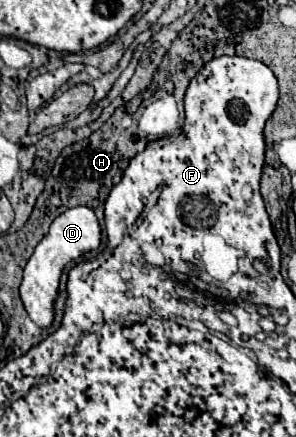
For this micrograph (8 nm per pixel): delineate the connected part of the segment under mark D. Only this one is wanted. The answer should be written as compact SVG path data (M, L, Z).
M73 207L61 213L53 223L49 233L41 239L41 243L35 247L25 271L23 271L23 283L21 283L21 299L29 313L29 319L35 321L39 327L49 327L53 321L53 301L57 297L59 279L63 273L63 267L81 257L87 251L97 249L101 243L101 227L99 221L89 207Z

